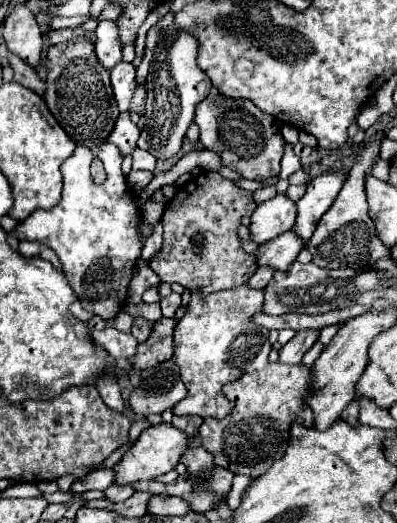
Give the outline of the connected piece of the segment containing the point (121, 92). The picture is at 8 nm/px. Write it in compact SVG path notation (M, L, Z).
M118 63L110 69L112 89L116 95L116 103L120 111L128 111L130 95L134 95L136 87L136 67L132 63Z

